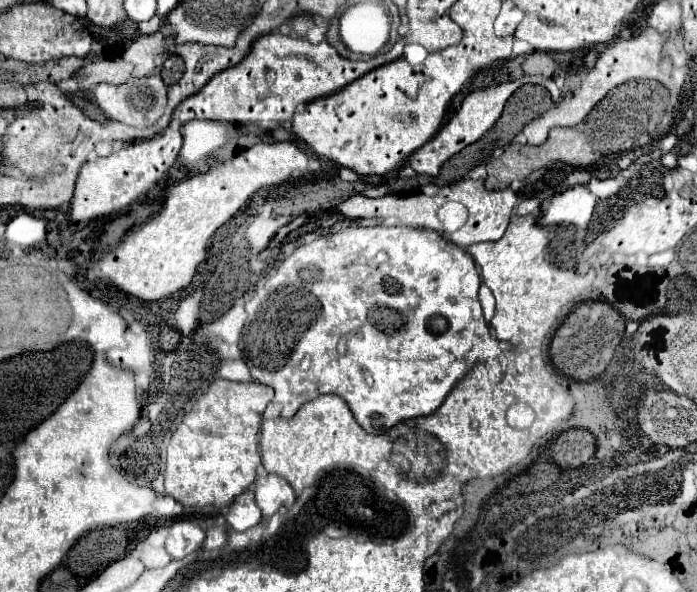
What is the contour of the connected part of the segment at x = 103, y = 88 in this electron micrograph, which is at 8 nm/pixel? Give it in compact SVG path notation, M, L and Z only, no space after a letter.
M160 77L128 79L122 85L100 83L100 85L96 85L94 97L96 97L98 107L104 111L104 115L108 119L120 121L120 123L130 125L130 127L150 127L164 113L164 107L166 107L166 85L164 85L164 81Z

